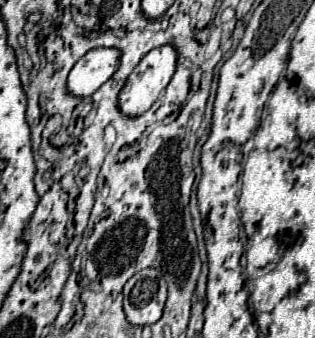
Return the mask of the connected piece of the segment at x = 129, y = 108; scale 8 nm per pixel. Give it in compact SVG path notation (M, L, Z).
M161 46L157 50L151 50L129 74L125 86L121 88L117 100L119 112L129 118L147 112L169 84L169 78L173 76L177 64L175 60L177 52L173 50L173 46Z

